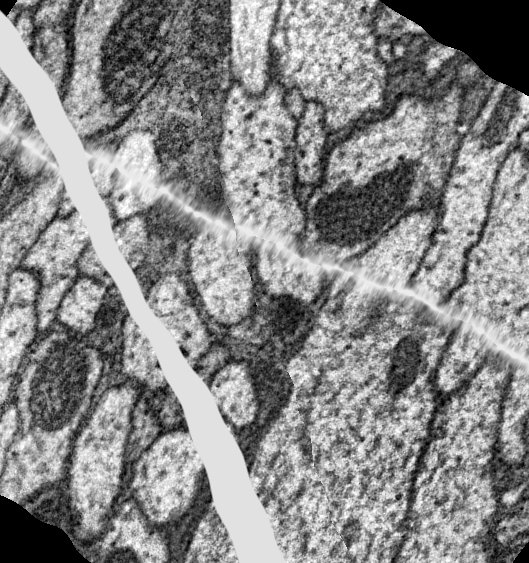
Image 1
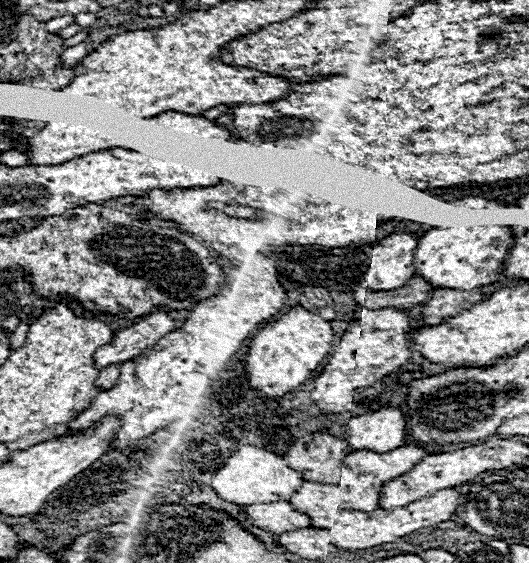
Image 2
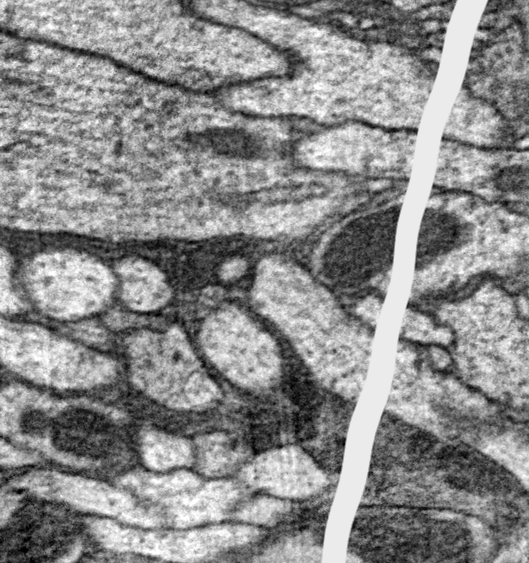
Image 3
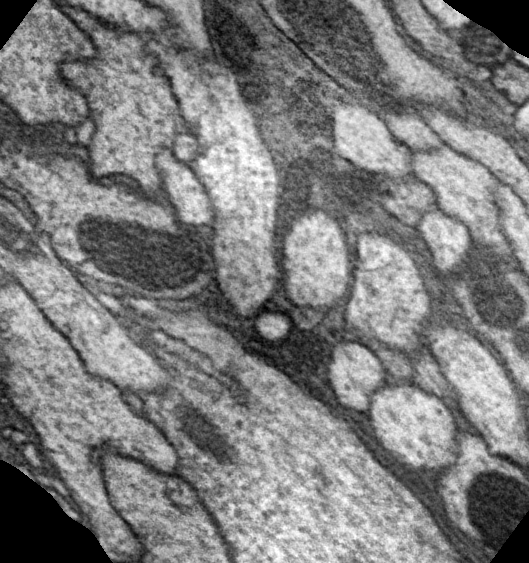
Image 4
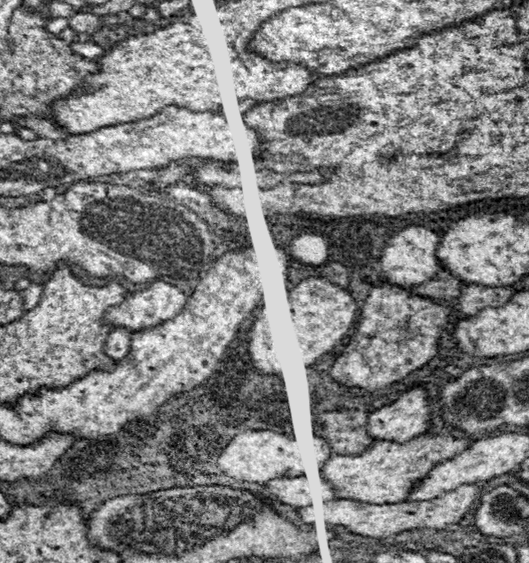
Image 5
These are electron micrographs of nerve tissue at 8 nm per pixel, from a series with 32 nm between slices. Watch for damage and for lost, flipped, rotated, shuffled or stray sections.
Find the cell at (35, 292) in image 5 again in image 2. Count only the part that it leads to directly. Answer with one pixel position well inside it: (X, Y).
(17, 338)

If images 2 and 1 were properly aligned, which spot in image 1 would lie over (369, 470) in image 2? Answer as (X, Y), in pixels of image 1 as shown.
(54, 282)

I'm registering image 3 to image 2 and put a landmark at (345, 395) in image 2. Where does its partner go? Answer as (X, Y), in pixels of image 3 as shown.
(191, 395)

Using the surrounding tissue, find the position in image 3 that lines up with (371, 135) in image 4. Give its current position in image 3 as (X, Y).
(281, 480)

